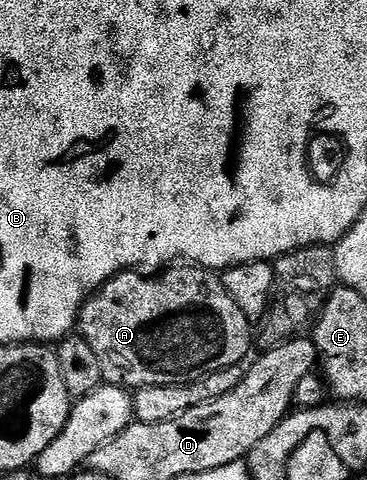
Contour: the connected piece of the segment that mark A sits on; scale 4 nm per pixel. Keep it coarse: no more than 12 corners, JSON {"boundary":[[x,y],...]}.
{"boundary":[[120,272],[79,334],[105,384],[241,366],[253,324],[219,274]]}

